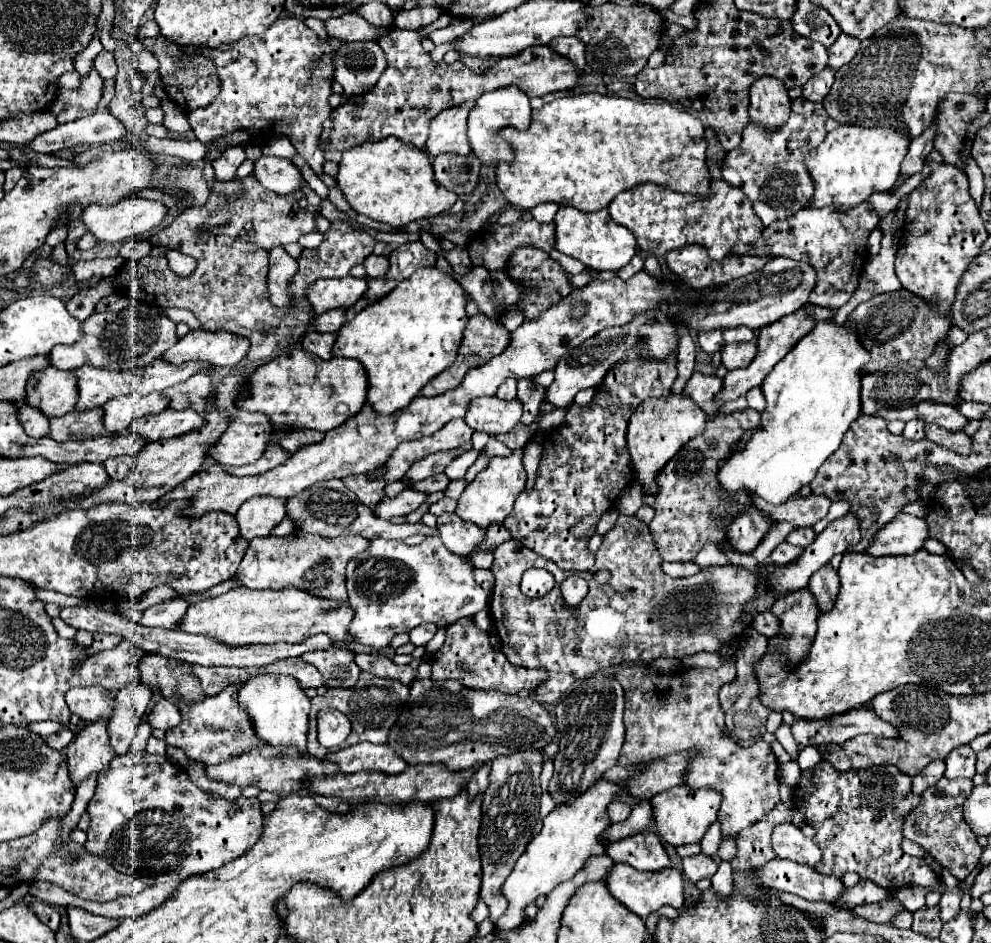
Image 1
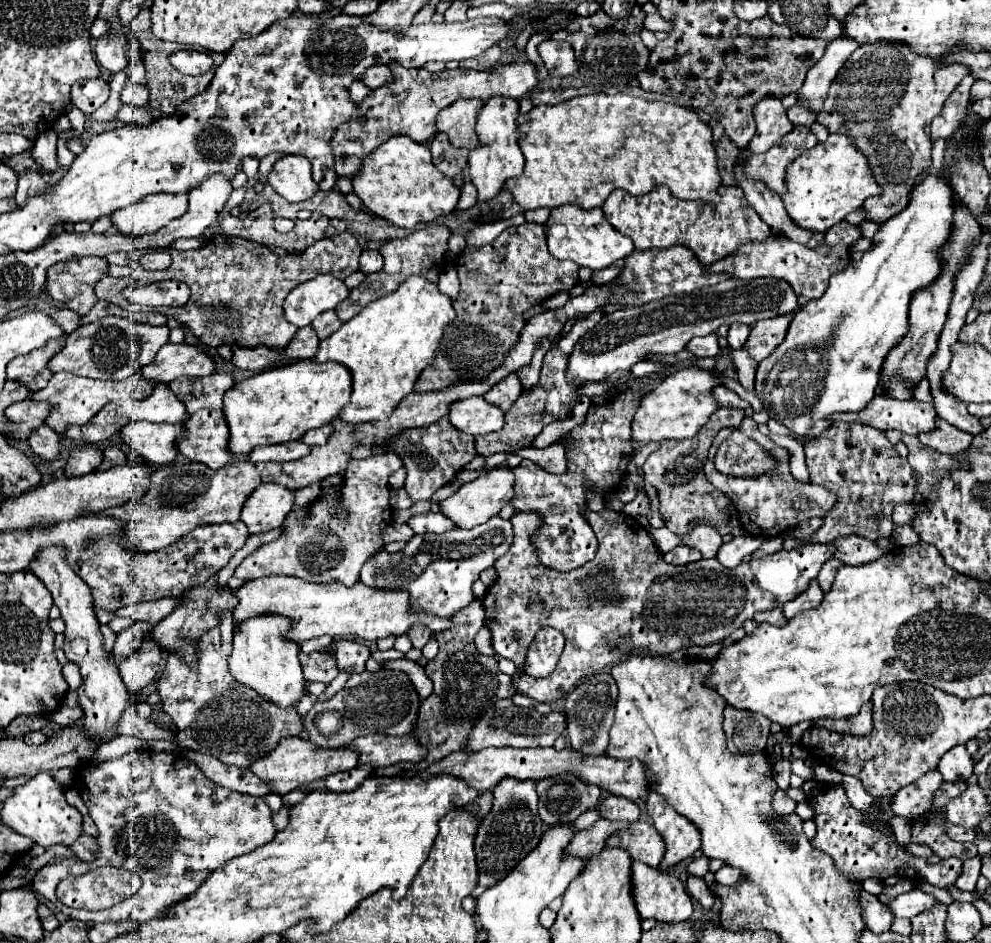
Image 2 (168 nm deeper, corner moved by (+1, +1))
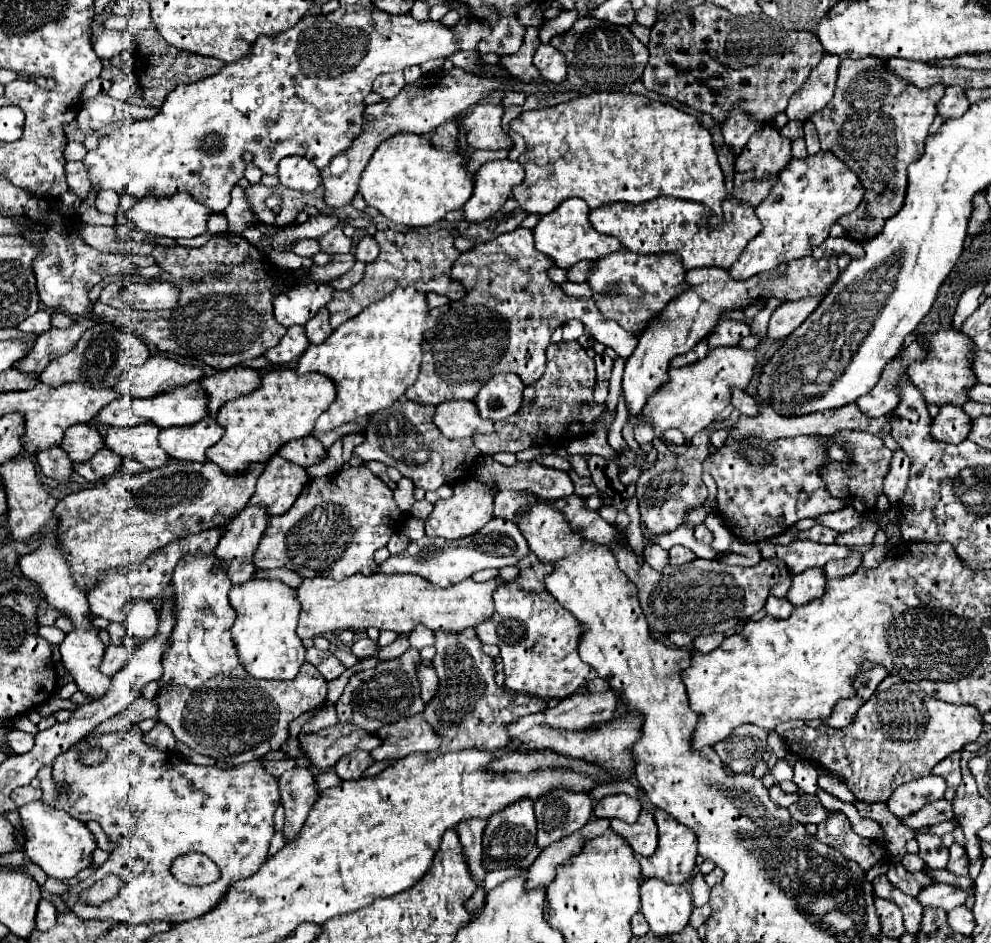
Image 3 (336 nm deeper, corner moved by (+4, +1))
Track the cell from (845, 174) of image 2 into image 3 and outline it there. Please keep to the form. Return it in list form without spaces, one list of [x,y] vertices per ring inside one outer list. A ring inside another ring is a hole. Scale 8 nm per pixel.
[[[820,151],[806,159],[792,159],[778,175],[778,185],[770,189],[770,197],[756,209],[762,231],[746,245],[728,273],[734,279],[748,279],[762,271],[776,269],[780,263],[810,255],[812,247],[820,245],[830,235],[830,227],[862,203],[864,193],[858,177],[830,151]]]

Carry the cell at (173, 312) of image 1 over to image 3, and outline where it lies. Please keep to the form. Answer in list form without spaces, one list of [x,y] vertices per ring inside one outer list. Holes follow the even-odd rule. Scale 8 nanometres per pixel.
[[[292,325],[286,331],[286,335],[282,337],[282,341],[276,347],[268,349],[262,357],[266,361],[270,361],[272,365],[284,365],[284,363],[290,363],[290,361],[298,359],[306,351],[308,345],[310,345],[310,341],[308,341],[308,337],[304,333],[304,327]]]

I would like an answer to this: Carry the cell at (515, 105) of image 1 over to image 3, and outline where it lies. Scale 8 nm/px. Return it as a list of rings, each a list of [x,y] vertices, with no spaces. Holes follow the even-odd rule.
[[[502,159],[484,163],[474,175],[474,191],[464,205],[466,219],[480,223],[496,213],[510,197],[512,187],[522,183],[522,179],[524,169],[518,161]]]

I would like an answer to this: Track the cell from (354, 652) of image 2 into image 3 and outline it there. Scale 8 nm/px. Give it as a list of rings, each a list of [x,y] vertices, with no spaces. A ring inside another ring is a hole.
[[[362,637],[358,641],[354,641],[354,645],[350,647],[350,651],[358,657],[358,659],[364,659],[364,657],[370,657],[378,651],[378,645],[374,645],[368,637]]]

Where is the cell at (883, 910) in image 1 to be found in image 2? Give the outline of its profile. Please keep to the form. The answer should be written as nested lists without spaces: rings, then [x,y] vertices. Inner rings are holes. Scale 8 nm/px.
[[[913,889],[913,891],[909,891],[909,893],[899,895],[899,897],[889,905],[889,909],[893,911],[895,917],[907,917],[907,919],[911,919],[911,917],[915,917],[917,913],[921,913],[921,911],[925,911],[925,909],[931,909],[935,903],[937,903],[937,899],[935,899],[933,895],[929,895],[929,893],[921,891],[921,889]]]

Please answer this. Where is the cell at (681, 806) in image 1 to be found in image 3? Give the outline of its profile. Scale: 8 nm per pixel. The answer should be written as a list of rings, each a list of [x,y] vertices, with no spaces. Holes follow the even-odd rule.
[[[656,809],[654,821],[658,825],[658,849],[652,857],[636,857],[642,865],[642,877],[658,877],[666,883],[684,883],[694,869],[696,859],[696,833],[688,829],[686,825],[678,823],[674,817],[670,817],[666,811]]]

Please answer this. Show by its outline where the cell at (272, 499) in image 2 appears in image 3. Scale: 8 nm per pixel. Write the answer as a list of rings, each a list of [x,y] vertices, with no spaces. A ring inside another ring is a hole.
[[[274,455],[268,461],[266,471],[258,477],[256,493],[250,497],[248,505],[262,505],[268,517],[282,515],[294,505],[306,483],[308,475],[302,465],[294,465]]]

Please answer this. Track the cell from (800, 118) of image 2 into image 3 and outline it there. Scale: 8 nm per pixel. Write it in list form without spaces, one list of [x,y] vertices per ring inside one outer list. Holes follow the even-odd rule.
[[[788,121],[788,123],[780,129],[780,133],[782,133],[784,137],[788,137],[788,139],[802,137],[802,121]]]

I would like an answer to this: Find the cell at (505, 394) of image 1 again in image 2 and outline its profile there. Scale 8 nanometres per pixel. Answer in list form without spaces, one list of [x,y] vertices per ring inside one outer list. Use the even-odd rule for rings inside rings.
[[[509,373],[501,381],[497,381],[483,395],[483,399],[491,405],[497,405],[501,411],[509,411],[513,401],[517,401],[517,397],[521,395],[521,391],[523,391],[523,385],[521,385],[521,379],[517,377],[517,373]]]

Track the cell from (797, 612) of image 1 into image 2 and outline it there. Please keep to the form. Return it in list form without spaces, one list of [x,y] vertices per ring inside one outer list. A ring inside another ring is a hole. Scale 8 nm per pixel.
[[[813,579],[801,595],[797,595],[793,601],[789,601],[789,605],[783,605],[783,613],[787,619],[793,619],[799,611],[815,609],[821,601],[823,601],[823,591],[821,591],[817,579]]]

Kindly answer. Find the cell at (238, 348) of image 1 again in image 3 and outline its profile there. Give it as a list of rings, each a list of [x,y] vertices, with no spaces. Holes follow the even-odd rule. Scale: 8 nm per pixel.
[[[152,355],[144,365],[126,371],[116,389],[128,397],[152,397],[158,391],[184,387],[202,377],[202,367],[178,363],[168,355]]]

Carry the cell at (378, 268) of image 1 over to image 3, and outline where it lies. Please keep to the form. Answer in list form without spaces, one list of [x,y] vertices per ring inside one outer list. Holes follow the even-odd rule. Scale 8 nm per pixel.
[[[364,237],[356,245],[356,259],[362,261],[364,265],[370,265],[370,263],[374,263],[376,257],[378,257],[378,243],[374,241],[374,237]]]

